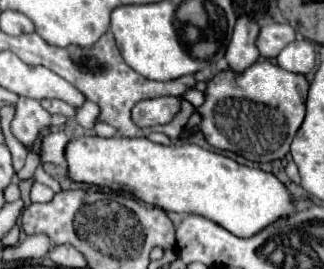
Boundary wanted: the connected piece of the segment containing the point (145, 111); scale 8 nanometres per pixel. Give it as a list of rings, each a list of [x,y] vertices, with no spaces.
[[[174,96],[142,100],[132,110],[132,122],[140,128],[168,124],[174,118],[174,114],[178,114],[178,110],[180,110],[180,102]]]

